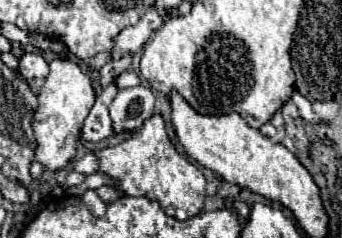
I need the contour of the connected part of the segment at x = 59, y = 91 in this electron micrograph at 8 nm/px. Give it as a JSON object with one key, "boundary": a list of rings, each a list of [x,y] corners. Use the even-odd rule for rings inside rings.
{"boundary":[[[56,58],[50,64],[50,74],[38,94],[38,100],[40,100],[40,106],[32,120],[34,138],[38,144],[34,152],[34,160],[40,162],[46,170],[58,172],[66,168],[76,156],[80,128],[94,104],[94,88],[88,74],[84,74],[76,62]]]}

